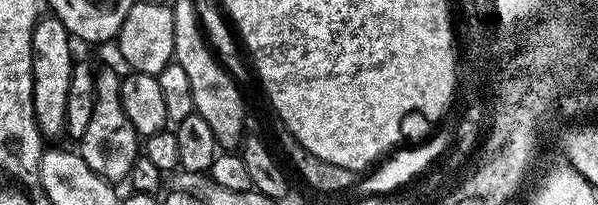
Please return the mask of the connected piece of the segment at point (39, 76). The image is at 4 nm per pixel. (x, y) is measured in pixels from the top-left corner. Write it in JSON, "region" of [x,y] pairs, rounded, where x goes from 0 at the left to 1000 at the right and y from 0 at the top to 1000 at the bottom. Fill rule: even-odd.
{"region":[[[72,78],[64,93],[54,156],[54,351],[57,356],[57,580],[72,678],[105,668],[110,654],[110,571],[114,566],[114,410],[127,317],[124,244],[117,229],[120,171],[107,137],[99,88]]]}

